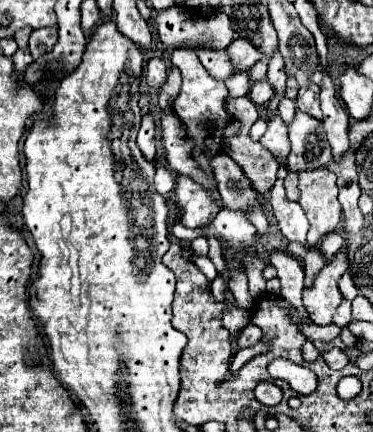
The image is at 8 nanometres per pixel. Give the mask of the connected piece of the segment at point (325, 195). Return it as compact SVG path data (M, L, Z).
M317 168L313 172L299 176L299 190L301 190L299 204L311 224L309 234L307 234L307 244L317 246L323 240L323 236L327 236L329 232L333 232L337 228L337 224L341 220L341 204L337 202L337 184L335 184L333 174L329 174L329 170Z

